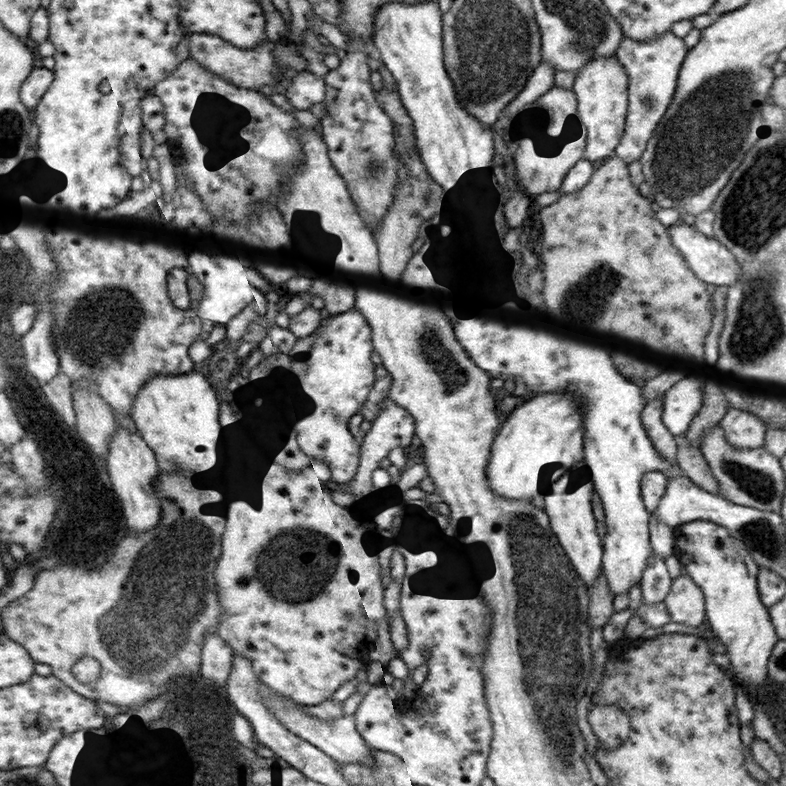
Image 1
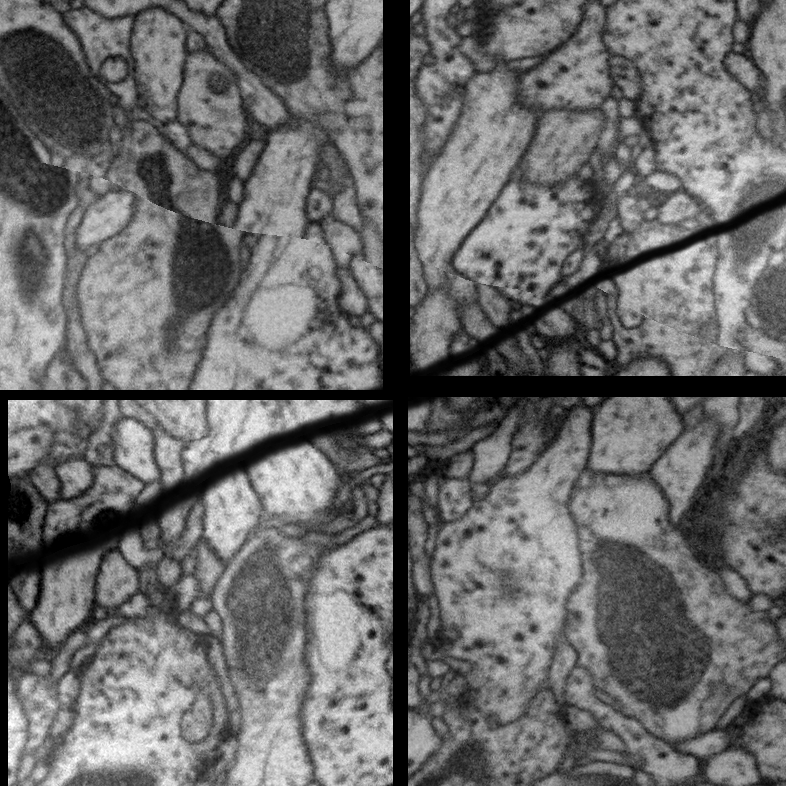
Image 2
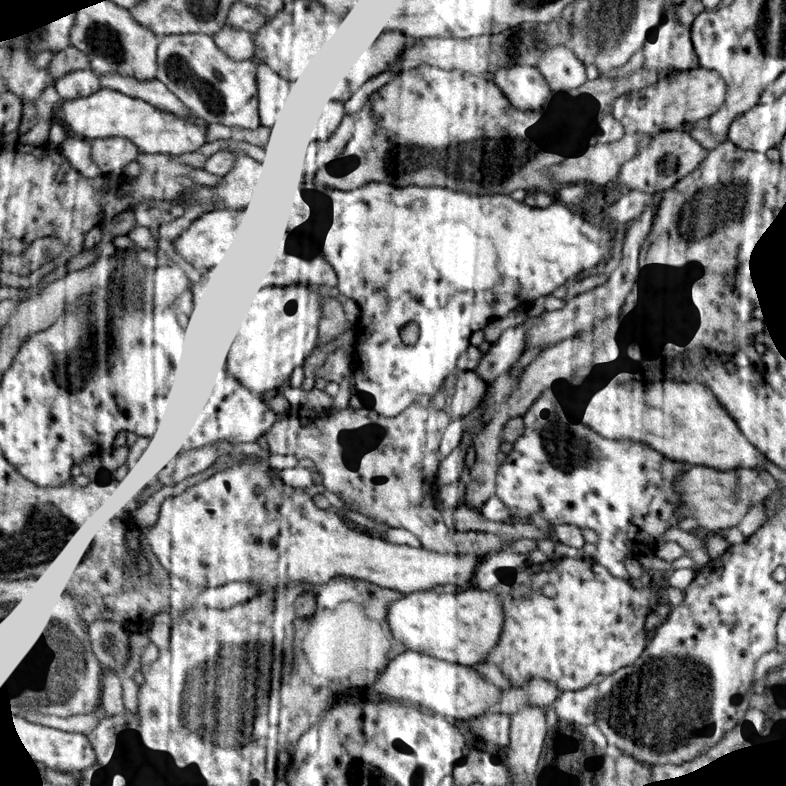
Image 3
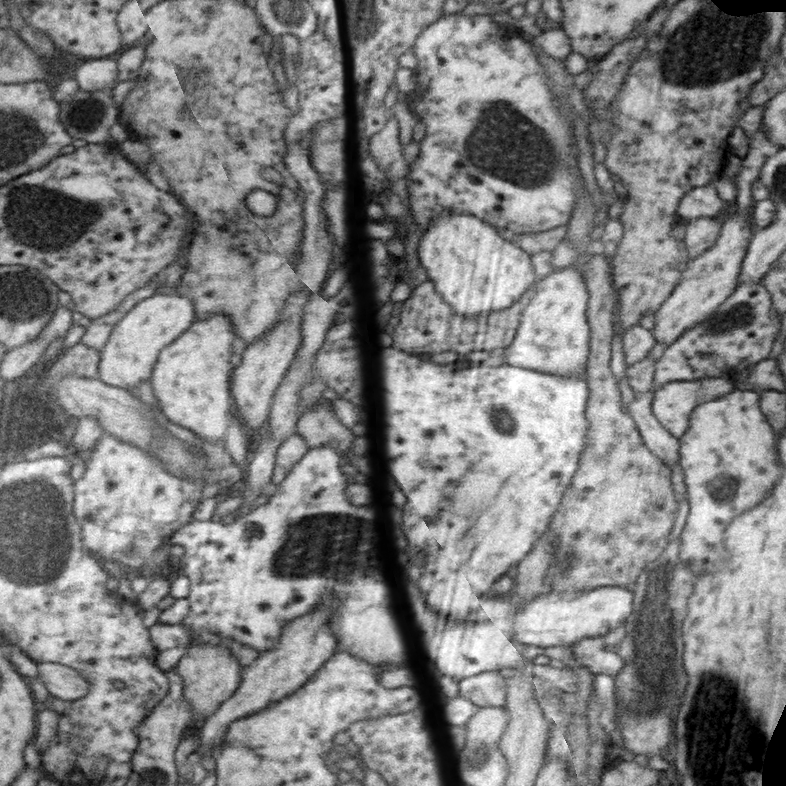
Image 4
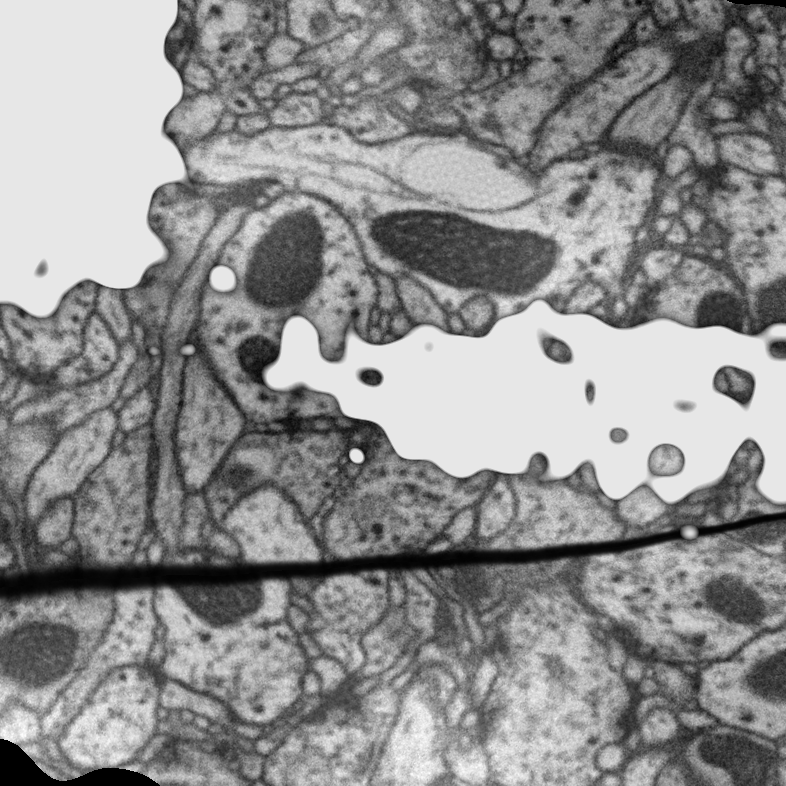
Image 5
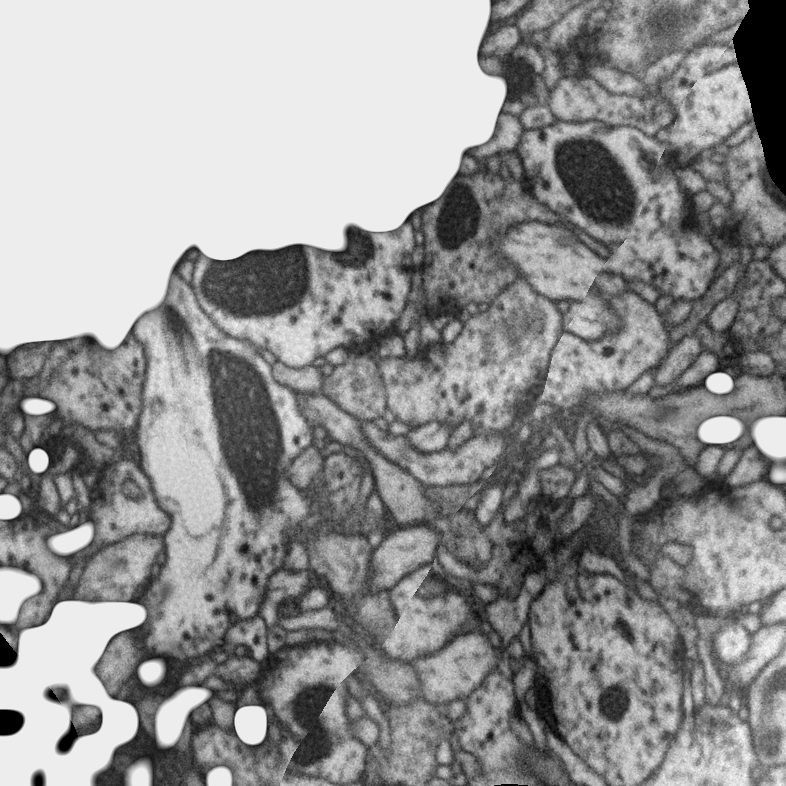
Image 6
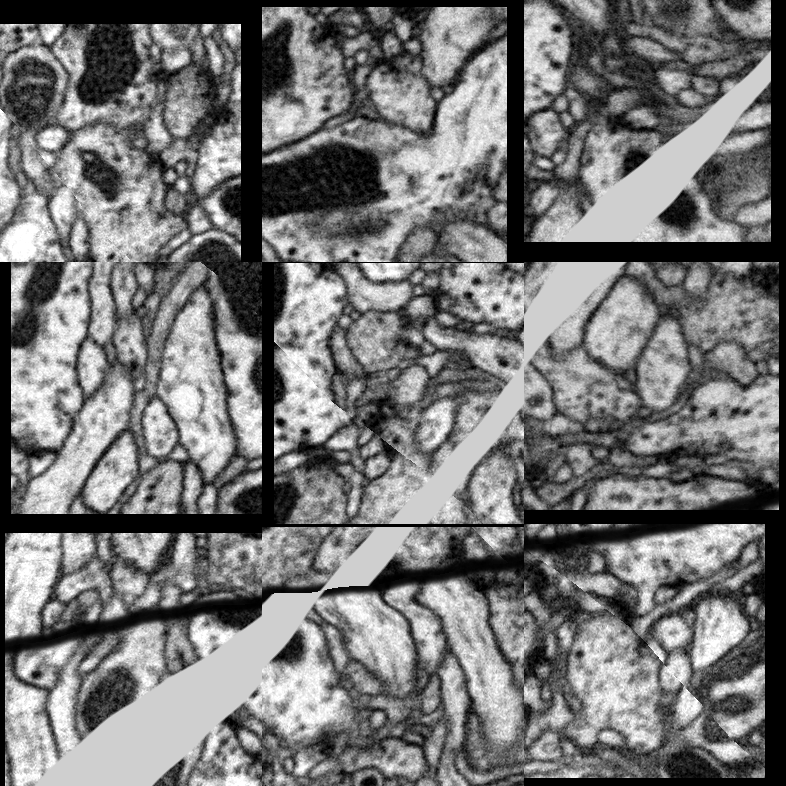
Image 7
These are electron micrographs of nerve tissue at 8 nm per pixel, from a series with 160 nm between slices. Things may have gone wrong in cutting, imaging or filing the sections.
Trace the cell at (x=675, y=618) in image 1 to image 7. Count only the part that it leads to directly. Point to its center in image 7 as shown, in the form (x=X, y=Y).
(x=78, y=547)

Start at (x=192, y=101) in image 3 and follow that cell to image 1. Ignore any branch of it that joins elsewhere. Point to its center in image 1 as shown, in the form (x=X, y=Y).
(x=749, y=477)

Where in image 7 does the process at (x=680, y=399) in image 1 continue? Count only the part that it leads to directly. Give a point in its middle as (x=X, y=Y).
(x=92, y=364)

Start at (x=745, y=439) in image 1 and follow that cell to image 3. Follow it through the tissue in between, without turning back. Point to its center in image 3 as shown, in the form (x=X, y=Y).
(x=238, y=45)

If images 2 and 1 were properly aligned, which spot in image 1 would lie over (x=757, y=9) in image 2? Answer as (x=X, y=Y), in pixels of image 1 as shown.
(x=29, y=19)

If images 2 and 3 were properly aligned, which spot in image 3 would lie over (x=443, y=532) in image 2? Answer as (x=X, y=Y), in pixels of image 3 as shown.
(x=275, y=468)

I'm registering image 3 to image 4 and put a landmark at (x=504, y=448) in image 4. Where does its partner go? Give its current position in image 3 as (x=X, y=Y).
(x=413, y=248)

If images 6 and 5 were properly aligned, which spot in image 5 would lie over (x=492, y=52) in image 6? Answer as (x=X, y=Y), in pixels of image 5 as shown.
(x=75, y=533)

